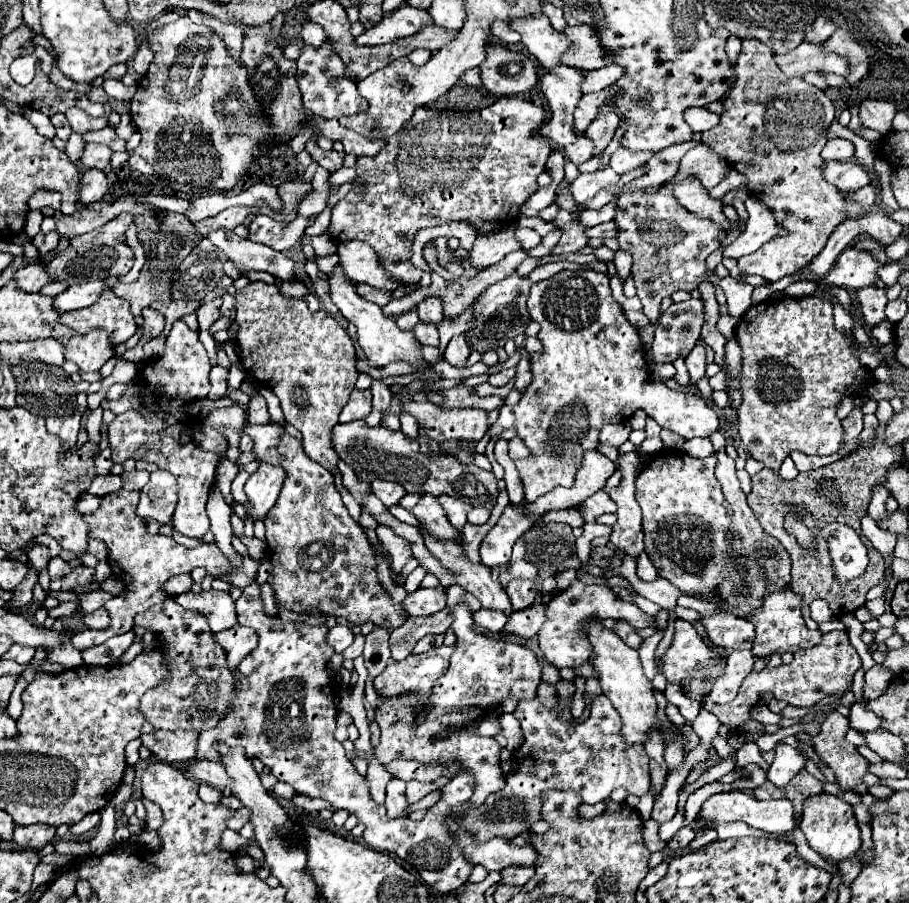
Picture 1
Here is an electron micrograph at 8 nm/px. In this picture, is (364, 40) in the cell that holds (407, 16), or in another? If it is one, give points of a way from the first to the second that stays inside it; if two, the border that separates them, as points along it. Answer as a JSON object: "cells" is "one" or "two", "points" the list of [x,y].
{"cells":"one","points":[[387,30]]}

